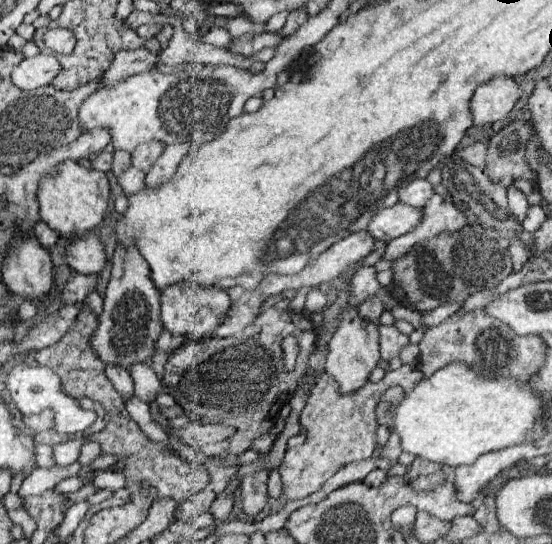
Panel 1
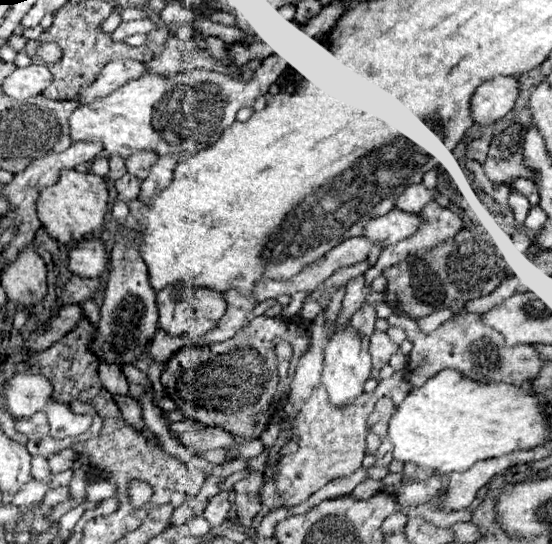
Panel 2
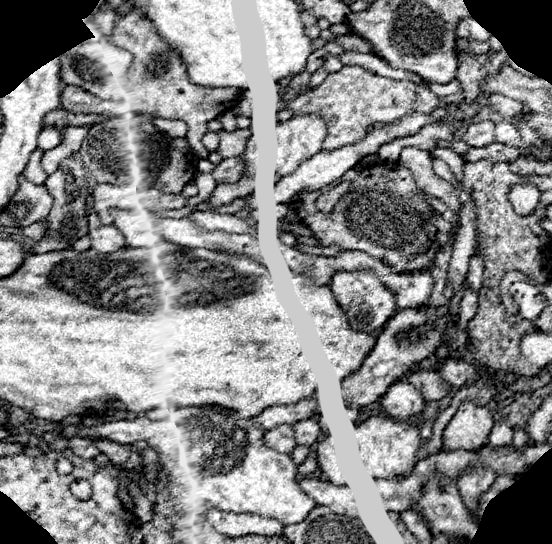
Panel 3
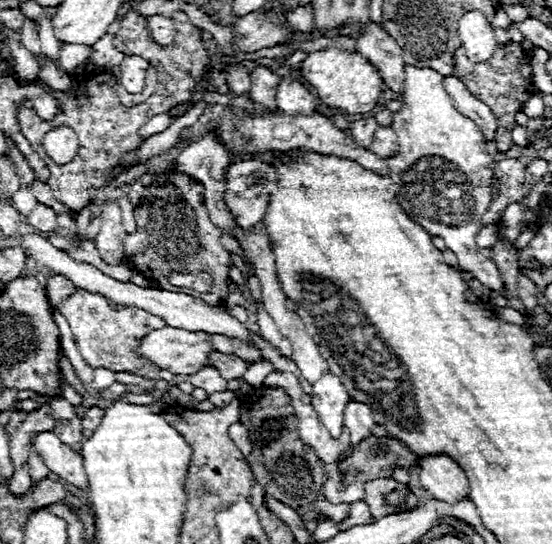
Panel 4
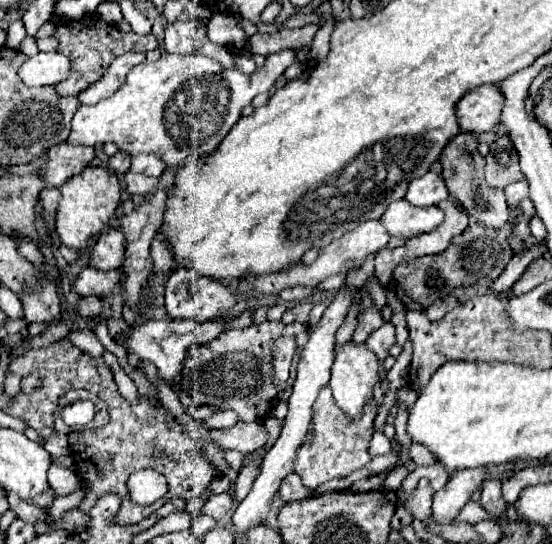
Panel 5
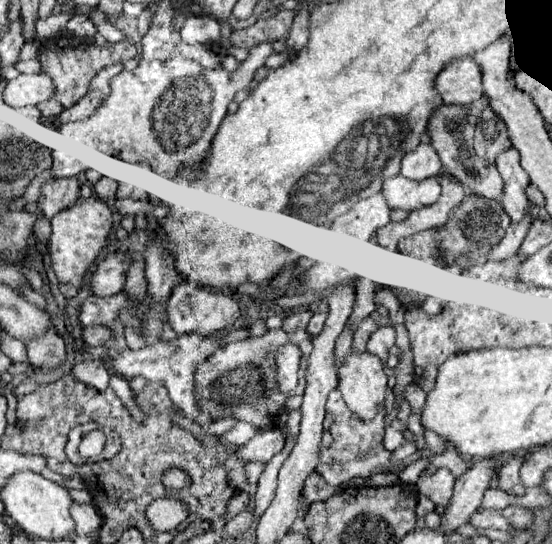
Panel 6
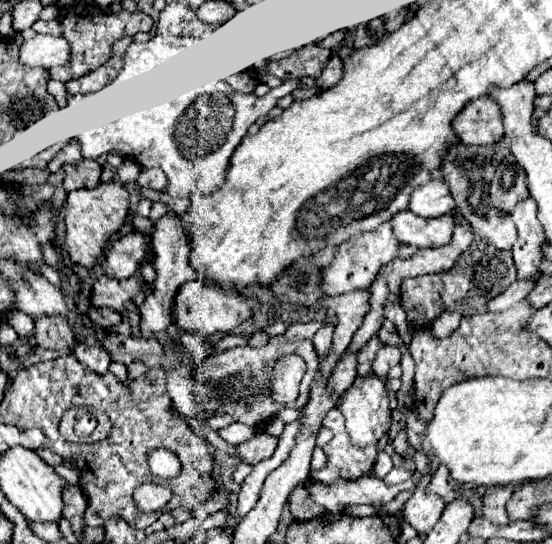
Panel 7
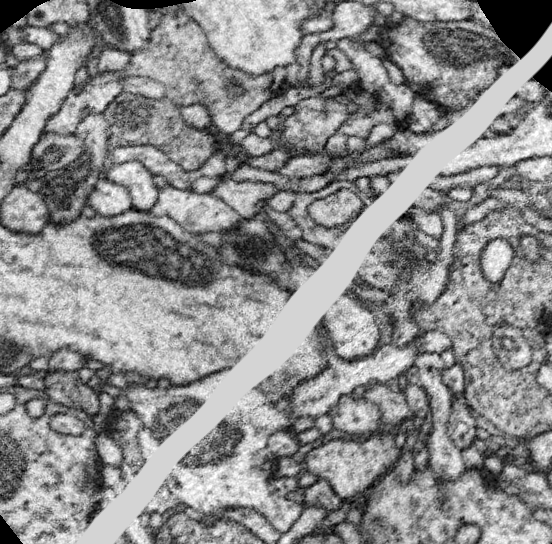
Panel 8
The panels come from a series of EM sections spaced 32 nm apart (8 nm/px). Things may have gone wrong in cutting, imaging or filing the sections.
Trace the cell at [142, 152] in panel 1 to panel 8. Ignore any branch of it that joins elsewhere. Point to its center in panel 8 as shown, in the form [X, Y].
[282, 443]

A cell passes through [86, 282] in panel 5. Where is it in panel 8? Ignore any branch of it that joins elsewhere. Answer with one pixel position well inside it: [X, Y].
[394, 409]

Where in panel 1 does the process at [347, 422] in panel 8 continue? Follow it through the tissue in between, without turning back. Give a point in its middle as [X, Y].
[87, 255]

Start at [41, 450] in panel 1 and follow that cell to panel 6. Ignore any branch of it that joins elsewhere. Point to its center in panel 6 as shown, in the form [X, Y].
[88, 519]

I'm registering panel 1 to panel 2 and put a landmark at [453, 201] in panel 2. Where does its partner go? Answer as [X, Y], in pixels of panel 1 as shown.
[456, 197]

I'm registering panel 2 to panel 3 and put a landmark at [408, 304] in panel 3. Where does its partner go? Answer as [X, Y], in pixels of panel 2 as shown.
[154, 333]

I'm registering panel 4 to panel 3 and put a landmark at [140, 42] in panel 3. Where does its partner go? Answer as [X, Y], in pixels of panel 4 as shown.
[199, 519]

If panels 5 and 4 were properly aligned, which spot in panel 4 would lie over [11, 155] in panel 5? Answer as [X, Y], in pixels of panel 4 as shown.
[391, 6]

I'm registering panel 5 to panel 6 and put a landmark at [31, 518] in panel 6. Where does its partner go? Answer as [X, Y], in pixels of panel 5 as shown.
[10, 478]

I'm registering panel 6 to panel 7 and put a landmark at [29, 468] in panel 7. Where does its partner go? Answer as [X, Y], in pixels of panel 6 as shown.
[40, 491]

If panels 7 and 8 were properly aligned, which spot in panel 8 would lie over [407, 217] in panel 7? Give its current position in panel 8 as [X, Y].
[138, 202]

